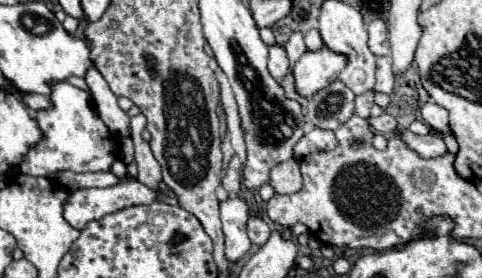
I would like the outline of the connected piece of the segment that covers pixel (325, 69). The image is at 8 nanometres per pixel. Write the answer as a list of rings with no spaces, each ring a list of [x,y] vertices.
[[[328,47],[304,53],[294,65],[296,89],[304,97],[312,97],[320,89],[338,79],[338,73],[346,67],[346,55],[334,53]]]

